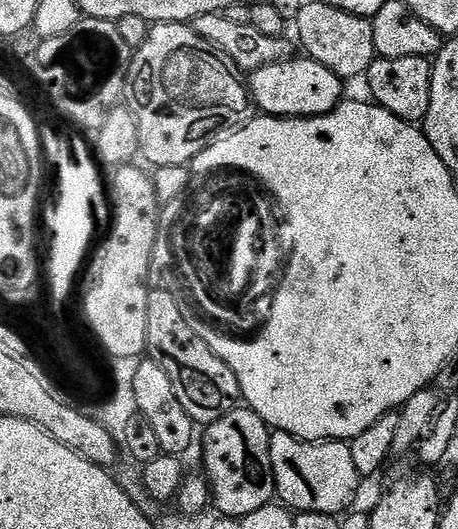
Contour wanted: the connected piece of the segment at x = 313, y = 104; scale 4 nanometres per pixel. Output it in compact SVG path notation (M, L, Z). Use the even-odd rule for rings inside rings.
M304 54L298 56L298 60L290 58L271 62L271 66L259 66L259 70L248 73L247 87L258 113L282 118L322 116L335 111L337 105L342 103L341 77Z

